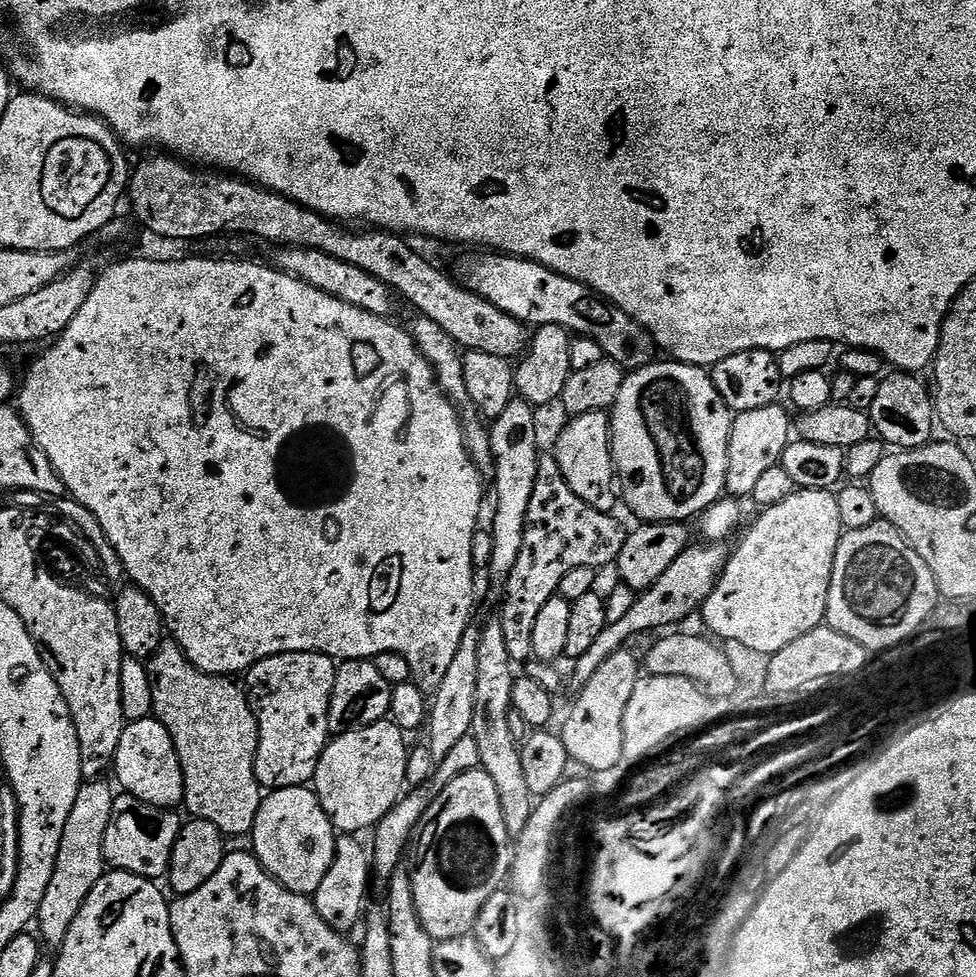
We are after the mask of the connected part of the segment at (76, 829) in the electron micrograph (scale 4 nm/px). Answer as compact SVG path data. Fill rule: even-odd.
M101 778L81 783L74 810L70 810L70 818L66 818L66 830L62 830L62 846L58 850L54 878L50 878L50 886L46 886L46 898L42 898L38 917L38 936L45 945L59 946L64 943L66 934L70 934L70 926L74 926L74 918L78 918L78 910L82 910L90 890L94 890L97 882L104 877L106 826L110 826L110 814L114 810L117 797L117 793L112 792L106 781L107 779Z

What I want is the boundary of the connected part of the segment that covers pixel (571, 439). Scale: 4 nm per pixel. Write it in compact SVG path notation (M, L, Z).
M607 411L587 412L581 416L573 416L554 443L556 465L560 468L560 476L582 499L593 508L611 509L612 492L608 487L612 484L612 425Z

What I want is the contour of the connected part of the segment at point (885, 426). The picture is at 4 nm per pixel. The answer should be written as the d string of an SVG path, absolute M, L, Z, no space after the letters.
M899 370L885 375L880 380L878 394L870 409L870 424L885 445L893 444L896 450L911 450L923 448L933 439L934 428L934 396L926 385L920 381L921 377Z

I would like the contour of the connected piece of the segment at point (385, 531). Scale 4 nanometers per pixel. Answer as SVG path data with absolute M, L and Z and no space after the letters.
M120 260L97 275L96 284L90 290L90 298L86 298L82 310L78 310L68 329L55 337L53 344L56 345L53 348L46 349L33 362L32 369L25 374L24 380L22 376L22 383L18 388L18 411L28 425L30 434L36 439L36 444L46 454L46 458L50 458L71 499L94 510L98 522L102 522L102 530L106 530L106 538L110 538L118 558L124 563L127 579L151 596L164 616L167 631L186 653L188 661L195 668L212 676L232 676L236 672L244 674L258 662L287 652L321 652L323 656L330 656L337 662L367 660L378 654L397 652L402 654L402 658L406 658L406 662L410 662L412 680L419 682L425 689L435 690L446 677L447 668L453 662L464 634L472 624L470 622L472 607L476 604L478 575L478 569L472 563L472 546L474 534L478 531L479 524L476 523L480 520L480 507L484 504L484 480L480 477L482 468L472 459L468 450L466 428L462 420L460 424L460 416L456 413L457 405L436 381L436 373L429 366L428 359L421 354L411 331L404 329L403 332L398 325L368 311L372 310L367 307L356 308L339 296L326 294L298 278L287 276L275 267L251 264L248 260Z

